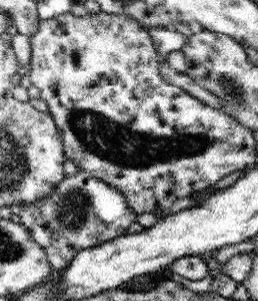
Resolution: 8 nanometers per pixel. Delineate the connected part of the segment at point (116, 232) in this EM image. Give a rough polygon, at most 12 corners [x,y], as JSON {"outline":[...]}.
{"outline":[[84,170],[25,206],[55,271],[126,235],[138,213]]}

